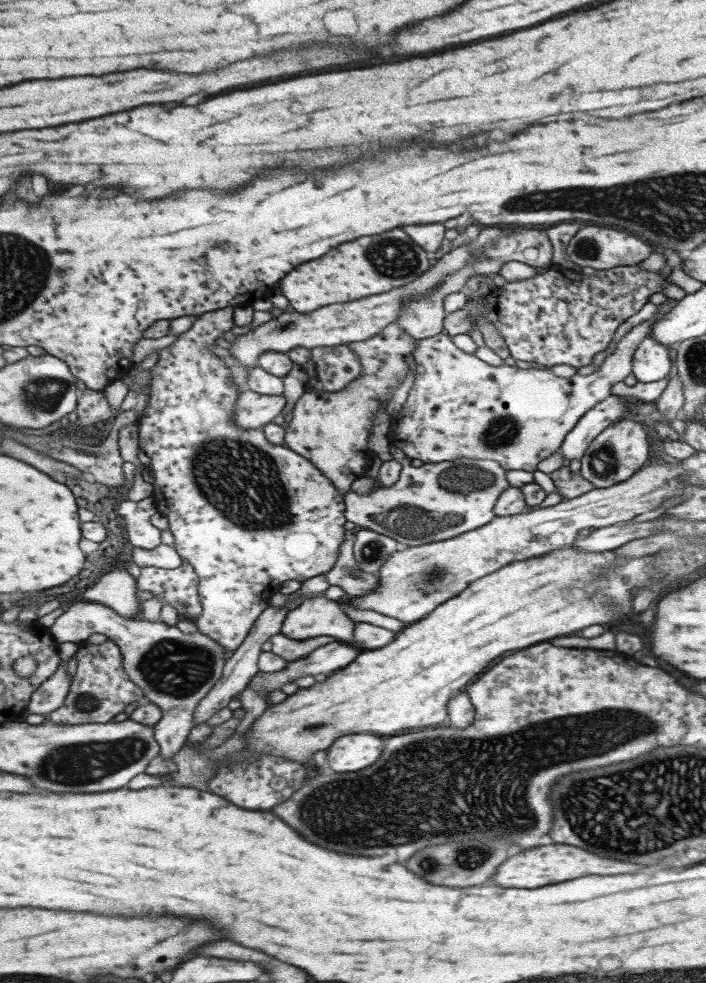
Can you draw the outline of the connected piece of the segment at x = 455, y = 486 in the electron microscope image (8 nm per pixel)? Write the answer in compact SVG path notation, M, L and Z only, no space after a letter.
M390 446L393 460L401 464L402 471L399 479L390 486L379 486L369 493L355 493L346 491L343 494L346 512L346 521L354 523L356 530L372 530L382 536L388 536L403 543L405 546L422 545L433 541L446 540L459 536L460 533L470 532L471 529L480 529L495 518L494 507L502 491L510 486L506 479L506 470L492 460L459 459L439 464L425 464L414 468L398 448Z

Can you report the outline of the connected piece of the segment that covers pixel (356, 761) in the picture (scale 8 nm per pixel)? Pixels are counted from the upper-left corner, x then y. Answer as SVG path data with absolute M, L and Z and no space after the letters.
M356 734L338 738L328 750L328 762L334 772L356 772L374 764L382 754L382 740L374 734Z

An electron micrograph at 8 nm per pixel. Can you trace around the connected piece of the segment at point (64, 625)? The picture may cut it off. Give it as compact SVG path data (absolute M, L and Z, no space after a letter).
M84 600L70 603L70 607L55 620L49 630L59 645L65 642L80 644L86 641L91 634L105 634L108 639L118 645L122 652L122 667L128 674L128 678L142 689L143 696L146 696L152 704L156 704L162 710L162 718L154 725L154 738L159 744L160 754L164 756L161 760L173 760L172 754L176 754L182 748L182 744L186 743L190 730L194 728L194 710L196 710L198 702L220 680L225 663L232 656L232 651L226 651L224 646L200 632L199 629L186 634L180 631L176 625L170 626L162 620L152 622L143 618L124 618L112 607Z

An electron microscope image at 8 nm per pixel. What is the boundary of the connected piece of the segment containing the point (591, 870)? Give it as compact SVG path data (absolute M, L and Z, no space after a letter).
M552 844L552 846L540 846L532 848L526 852L520 852L516 856L508 857L506 862L498 866L498 872L494 874L494 884L502 888L540 888L546 884L558 884L564 880L574 880L580 876L590 876L590 874L600 874L600 876L614 876L614 874L624 874L624 872L634 872L640 866L636 864L626 864L620 860L610 860L602 856L594 856L582 848L572 848L566 844Z

